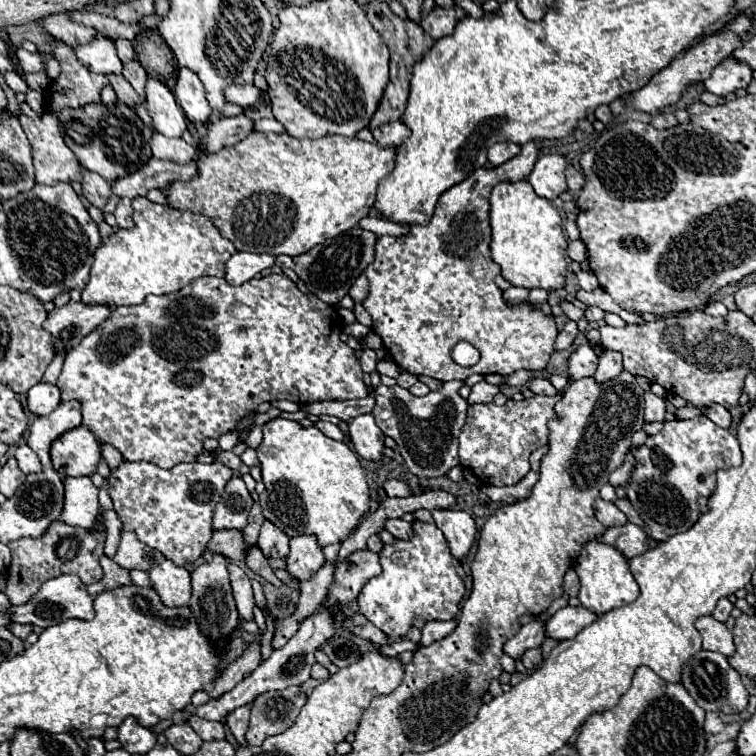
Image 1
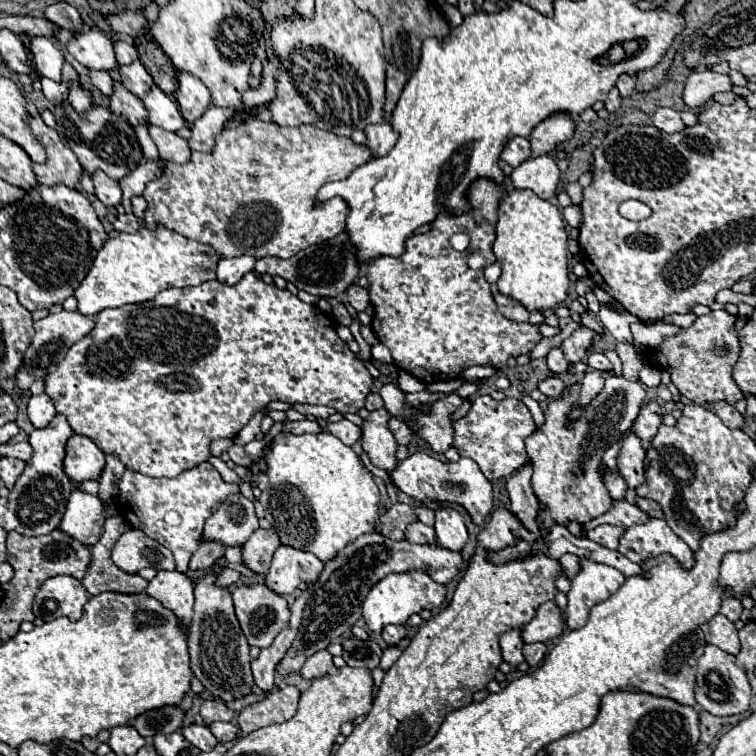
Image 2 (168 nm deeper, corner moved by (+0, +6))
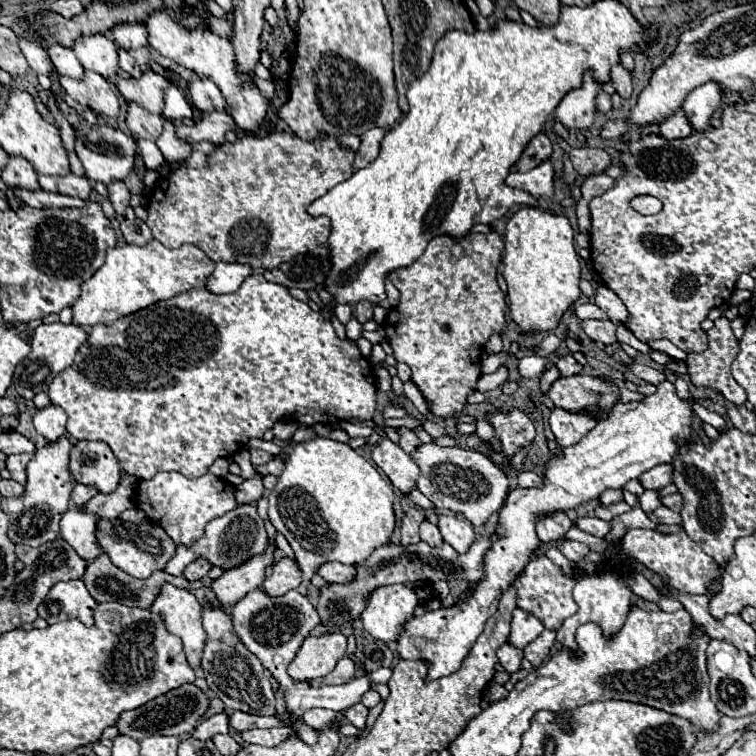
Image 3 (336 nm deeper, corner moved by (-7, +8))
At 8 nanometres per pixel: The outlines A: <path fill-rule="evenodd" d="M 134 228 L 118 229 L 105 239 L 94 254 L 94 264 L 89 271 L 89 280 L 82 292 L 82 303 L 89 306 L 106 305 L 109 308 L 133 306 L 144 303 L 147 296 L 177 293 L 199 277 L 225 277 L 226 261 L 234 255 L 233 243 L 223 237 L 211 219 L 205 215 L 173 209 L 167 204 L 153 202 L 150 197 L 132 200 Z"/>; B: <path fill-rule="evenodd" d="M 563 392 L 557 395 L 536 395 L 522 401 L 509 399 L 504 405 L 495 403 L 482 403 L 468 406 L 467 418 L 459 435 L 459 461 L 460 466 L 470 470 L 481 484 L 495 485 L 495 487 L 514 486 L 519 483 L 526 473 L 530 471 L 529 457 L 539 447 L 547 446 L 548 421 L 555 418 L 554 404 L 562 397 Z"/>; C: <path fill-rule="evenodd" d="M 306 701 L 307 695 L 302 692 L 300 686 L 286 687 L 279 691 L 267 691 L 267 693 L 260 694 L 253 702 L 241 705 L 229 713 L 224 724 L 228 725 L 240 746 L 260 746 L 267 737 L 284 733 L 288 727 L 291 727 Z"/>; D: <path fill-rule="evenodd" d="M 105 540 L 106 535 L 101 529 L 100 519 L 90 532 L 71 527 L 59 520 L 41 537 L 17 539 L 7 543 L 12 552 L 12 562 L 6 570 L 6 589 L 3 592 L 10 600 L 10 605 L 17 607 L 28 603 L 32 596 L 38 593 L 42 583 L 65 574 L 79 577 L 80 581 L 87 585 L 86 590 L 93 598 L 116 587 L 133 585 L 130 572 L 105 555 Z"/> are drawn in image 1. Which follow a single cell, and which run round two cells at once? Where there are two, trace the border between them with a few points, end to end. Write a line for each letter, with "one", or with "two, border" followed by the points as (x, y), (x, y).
A: one
B: one
C: two, border (251, 703), (248, 723), (244, 733), (244, 740), (247, 745)
D: two, border (104, 553), (98, 559), (102, 569), (101, 577), (96, 582), (87, 585)

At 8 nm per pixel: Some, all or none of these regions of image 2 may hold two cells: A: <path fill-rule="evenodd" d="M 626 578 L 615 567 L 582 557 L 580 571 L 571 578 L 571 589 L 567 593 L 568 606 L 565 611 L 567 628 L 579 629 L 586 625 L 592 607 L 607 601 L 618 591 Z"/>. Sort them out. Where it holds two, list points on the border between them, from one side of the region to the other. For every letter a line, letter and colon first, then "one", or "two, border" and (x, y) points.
A: one

